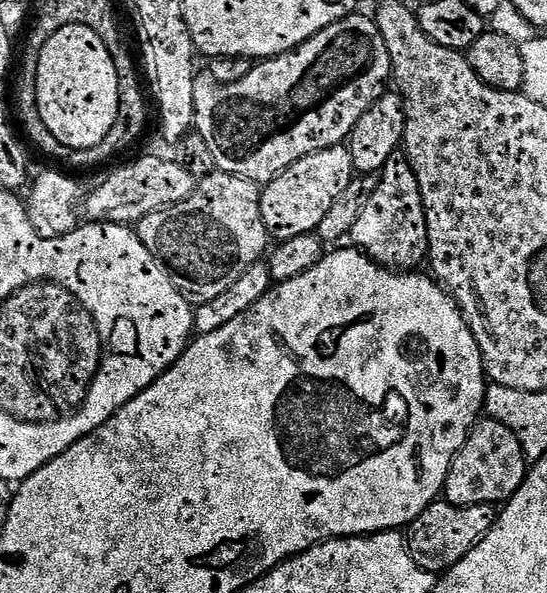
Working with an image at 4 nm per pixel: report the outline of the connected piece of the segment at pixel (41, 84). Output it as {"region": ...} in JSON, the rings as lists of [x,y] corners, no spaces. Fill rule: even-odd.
{"region":[[[66,25],[45,43],[34,73],[37,107],[45,127],[67,149],[92,149],[112,136],[119,119],[119,83],[113,55],[98,29],[89,25]]]}

